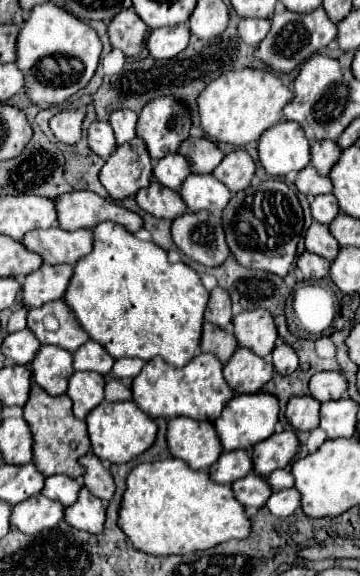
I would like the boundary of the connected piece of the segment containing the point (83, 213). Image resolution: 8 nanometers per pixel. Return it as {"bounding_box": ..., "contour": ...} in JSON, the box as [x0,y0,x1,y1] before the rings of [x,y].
{"bounding_box":[55,190,143,232],"contour":[[[77,190],[55,200],[59,226],[63,230],[79,230],[79,228],[95,228],[103,220],[111,220],[123,224],[129,232],[137,232],[143,228],[143,218],[135,212],[129,212],[123,206],[117,206],[95,192]]]}

